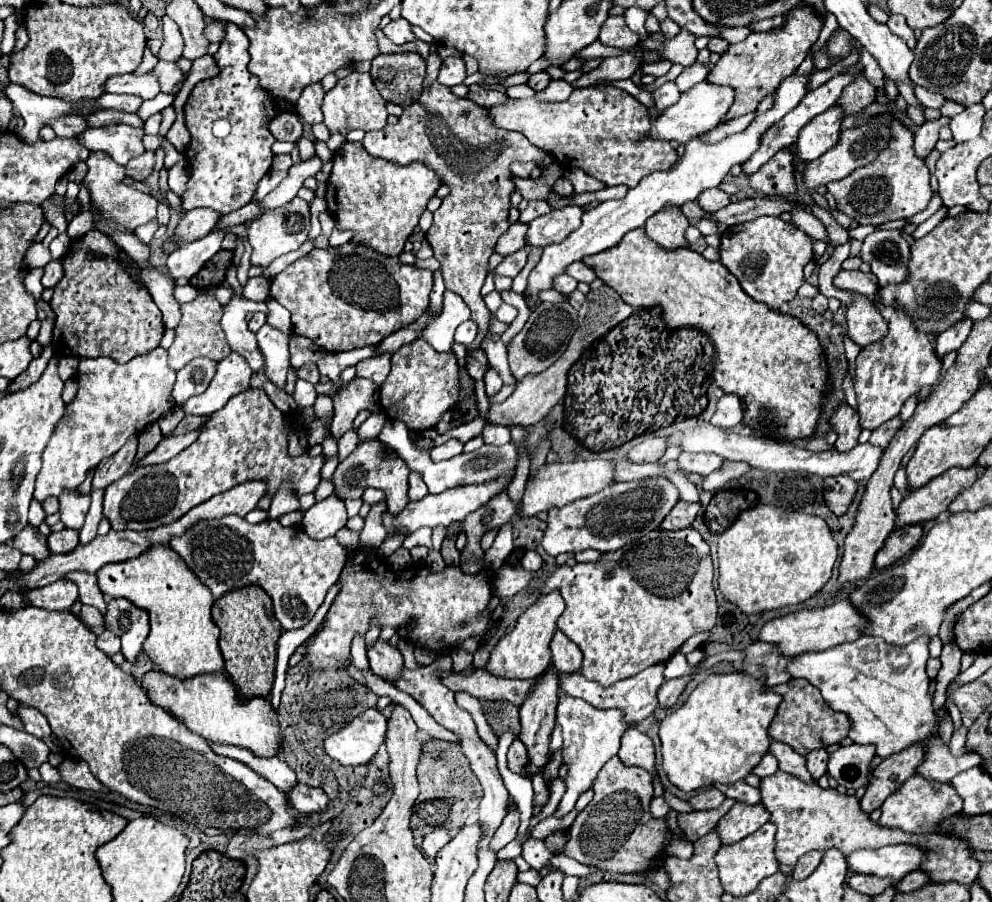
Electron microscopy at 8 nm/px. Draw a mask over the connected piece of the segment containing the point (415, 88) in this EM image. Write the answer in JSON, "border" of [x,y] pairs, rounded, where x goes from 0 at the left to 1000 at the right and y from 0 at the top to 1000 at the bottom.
{"border":[[[381,59],[373,76],[383,105],[407,121],[421,112],[427,81],[429,68],[421,59]]]}

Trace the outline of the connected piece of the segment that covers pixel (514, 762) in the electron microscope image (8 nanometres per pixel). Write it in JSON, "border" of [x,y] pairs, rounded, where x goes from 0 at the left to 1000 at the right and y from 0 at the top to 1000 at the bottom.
{"border":[[[518,819],[518,824],[512,830],[512,853],[522,859],[528,859],[528,844],[532,844],[528,824],[524,819]]]}

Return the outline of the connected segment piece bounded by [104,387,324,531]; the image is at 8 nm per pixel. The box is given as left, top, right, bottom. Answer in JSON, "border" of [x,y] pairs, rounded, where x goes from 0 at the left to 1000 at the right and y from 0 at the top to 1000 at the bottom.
{"border":[[[252,429],[234,440],[222,458],[216,458],[210,465],[206,480],[202,480],[202,484],[181,504],[163,516],[139,518],[109,540],[105,544],[105,573],[115,589],[155,586],[181,575],[212,551],[254,531],[268,533],[272,551],[286,533],[294,533],[300,549],[317,547],[323,535],[327,504],[310,507],[310,502],[306,502],[298,509],[292,507],[288,480],[288,460],[276,451],[264,431]]]}

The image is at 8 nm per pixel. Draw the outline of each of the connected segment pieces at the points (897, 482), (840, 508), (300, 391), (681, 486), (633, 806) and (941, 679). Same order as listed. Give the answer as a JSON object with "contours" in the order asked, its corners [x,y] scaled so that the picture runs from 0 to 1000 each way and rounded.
{"contours":[[[[907,518],[901,529],[901,539],[907,544],[910,551],[916,549],[920,543],[915,542],[915,533],[912,519]]],[[[851,527],[831,531],[831,553],[833,553],[835,564],[843,573],[849,573],[855,567],[861,549],[863,549],[863,533],[861,531],[851,529]]],[[[300,420],[298,422],[298,433],[296,433],[296,445],[300,447],[300,451],[313,451],[317,449],[319,445],[319,433],[317,433],[317,427],[306,422],[306,420]]],[[[678,522],[674,523],[672,529],[683,541],[686,554],[695,558],[705,555],[702,540],[691,530],[690,525]]],[[[617,839],[605,853],[597,875],[599,886],[571,919],[567,946],[587,959],[617,968],[653,968],[665,963],[673,915],[671,908],[659,908],[655,901],[655,886],[659,884],[657,859],[645,850],[631,850],[625,839]]],[[[963,712],[952,714],[948,726],[949,742],[944,752],[944,766],[941,771],[941,784],[948,787],[954,779],[954,764],[957,757],[969,745],[971,722]]]]}

